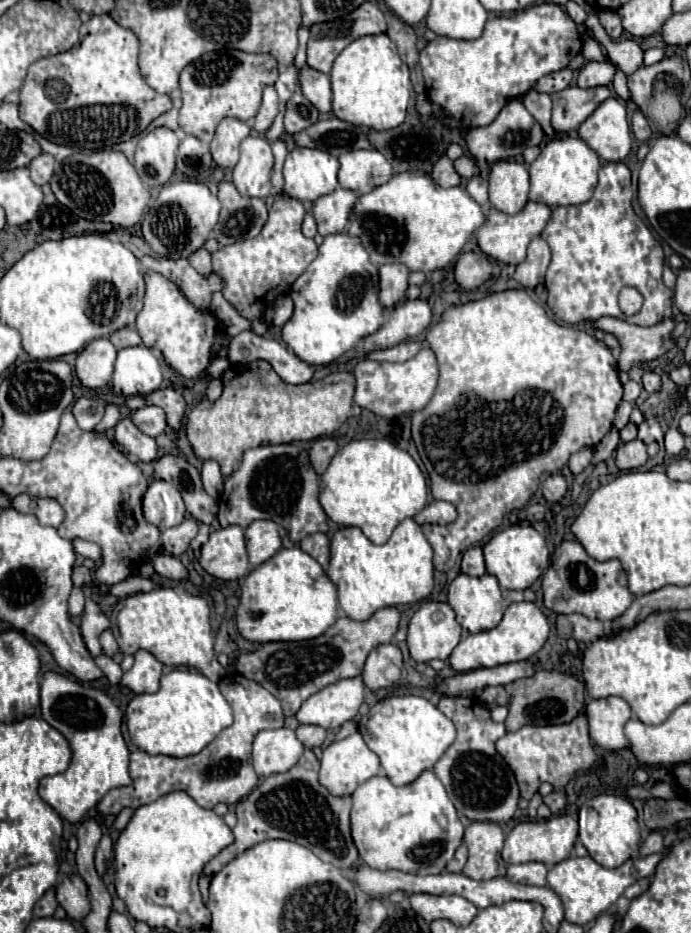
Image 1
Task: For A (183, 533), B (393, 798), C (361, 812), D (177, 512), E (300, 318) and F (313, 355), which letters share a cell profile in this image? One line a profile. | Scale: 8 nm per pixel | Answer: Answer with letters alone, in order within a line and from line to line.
A
B C
D
E F

